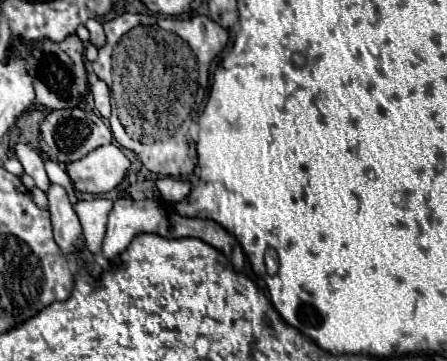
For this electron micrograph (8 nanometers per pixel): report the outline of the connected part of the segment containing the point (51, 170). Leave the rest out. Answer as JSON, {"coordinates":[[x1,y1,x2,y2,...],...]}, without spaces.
{"coordinates":[[44,160,46,164,46,172,48,172,48,178,54,182,54,184,60,184,66,192,68,192,68,198,70,198,70,202,72,204,76,204,78,202,78,198,76,198,76,192,72,190,72,182,70,182,70,178,68,178,68,174,64,172,64,168,60,168,60,164,56,164,56,162,52,162,52,160]]}

